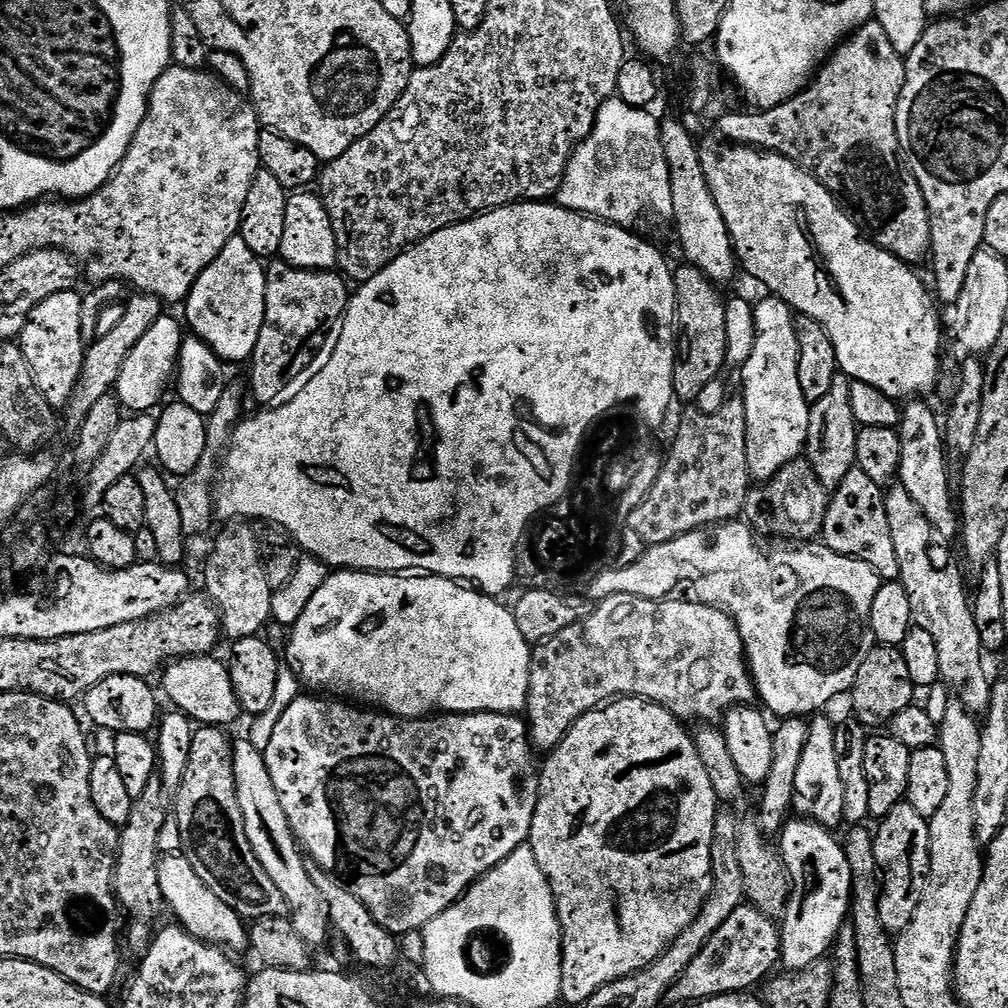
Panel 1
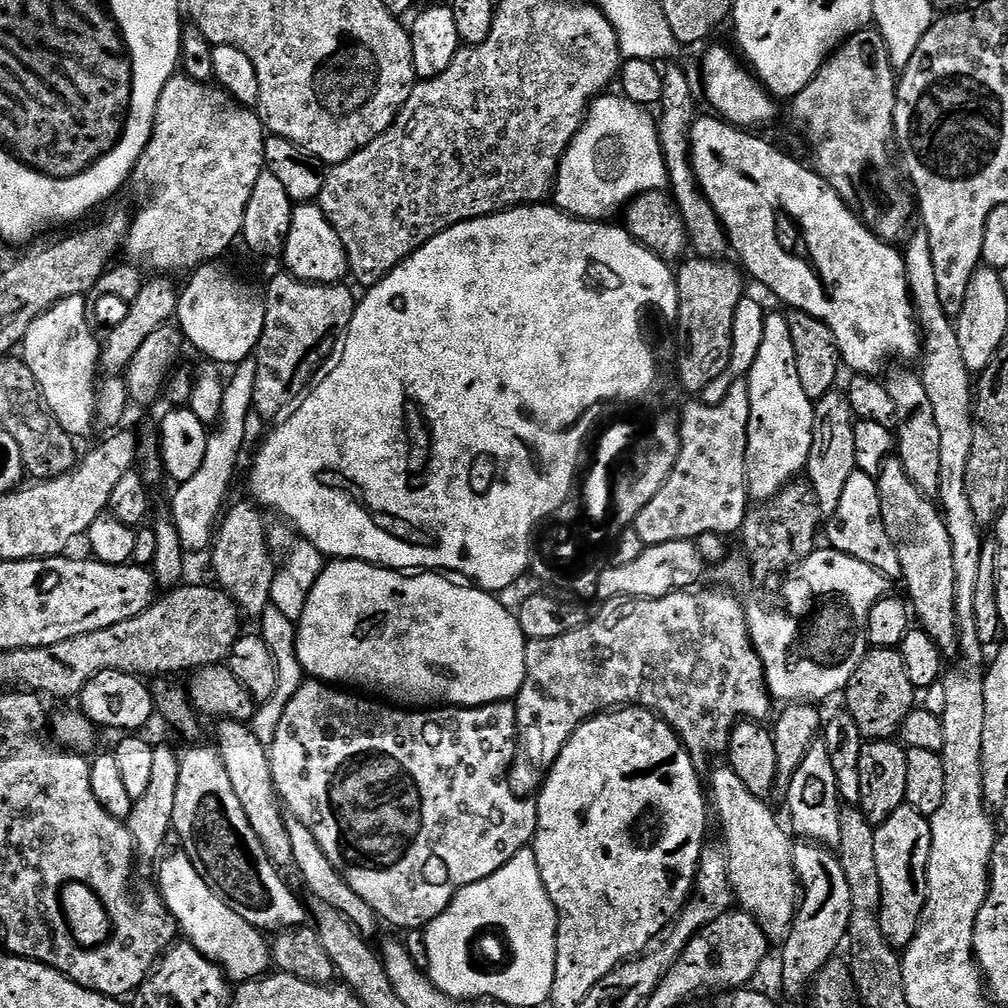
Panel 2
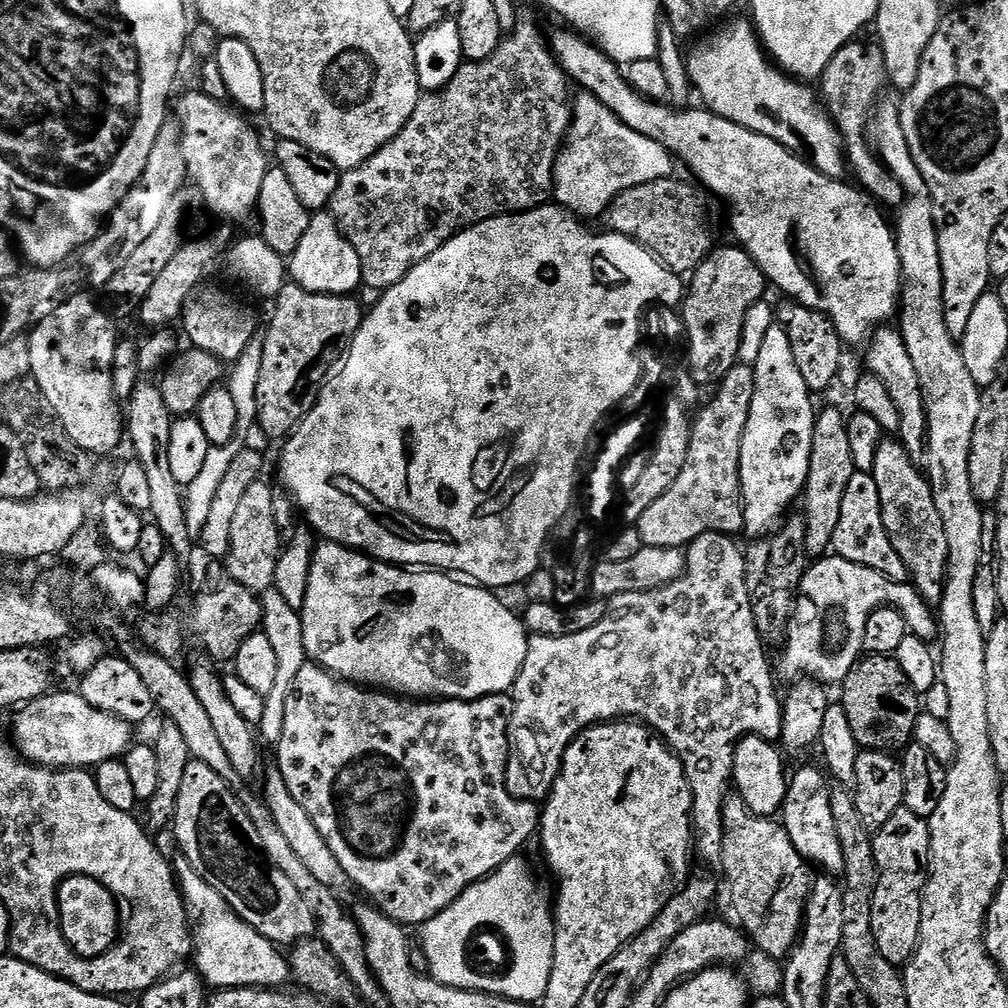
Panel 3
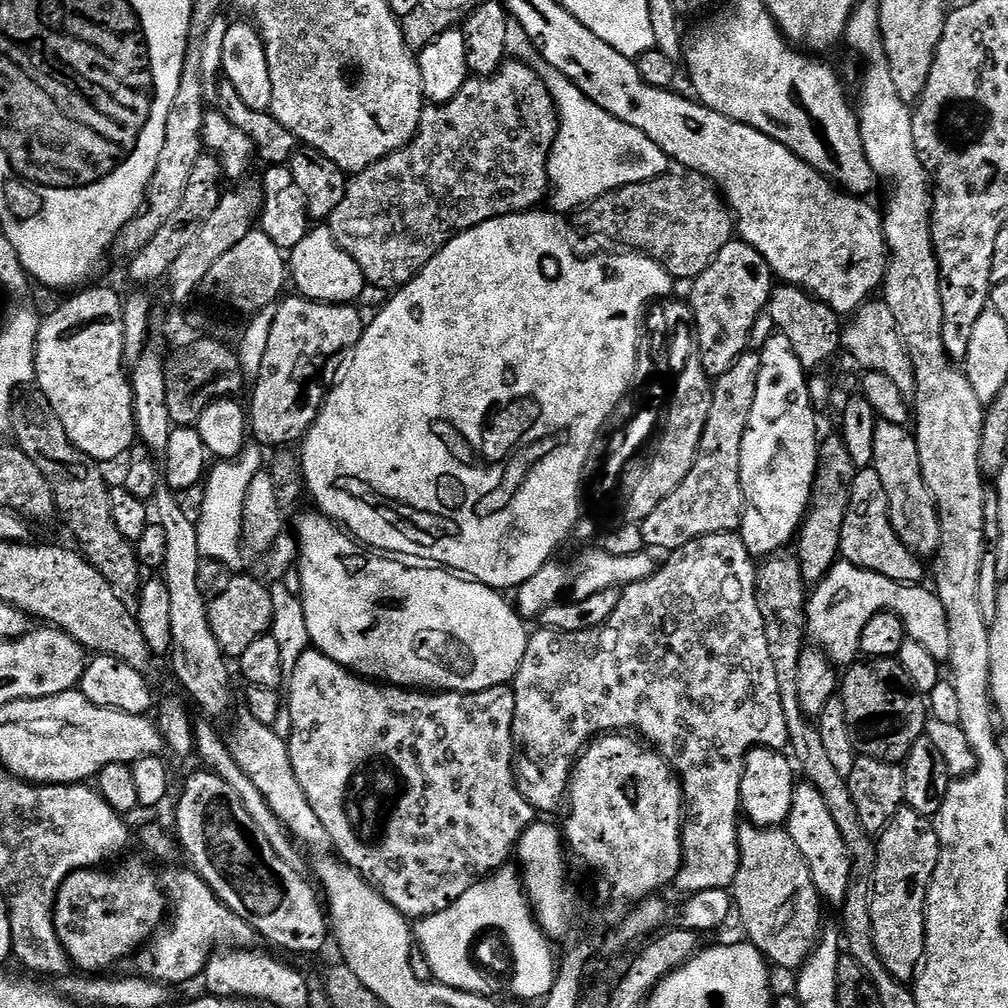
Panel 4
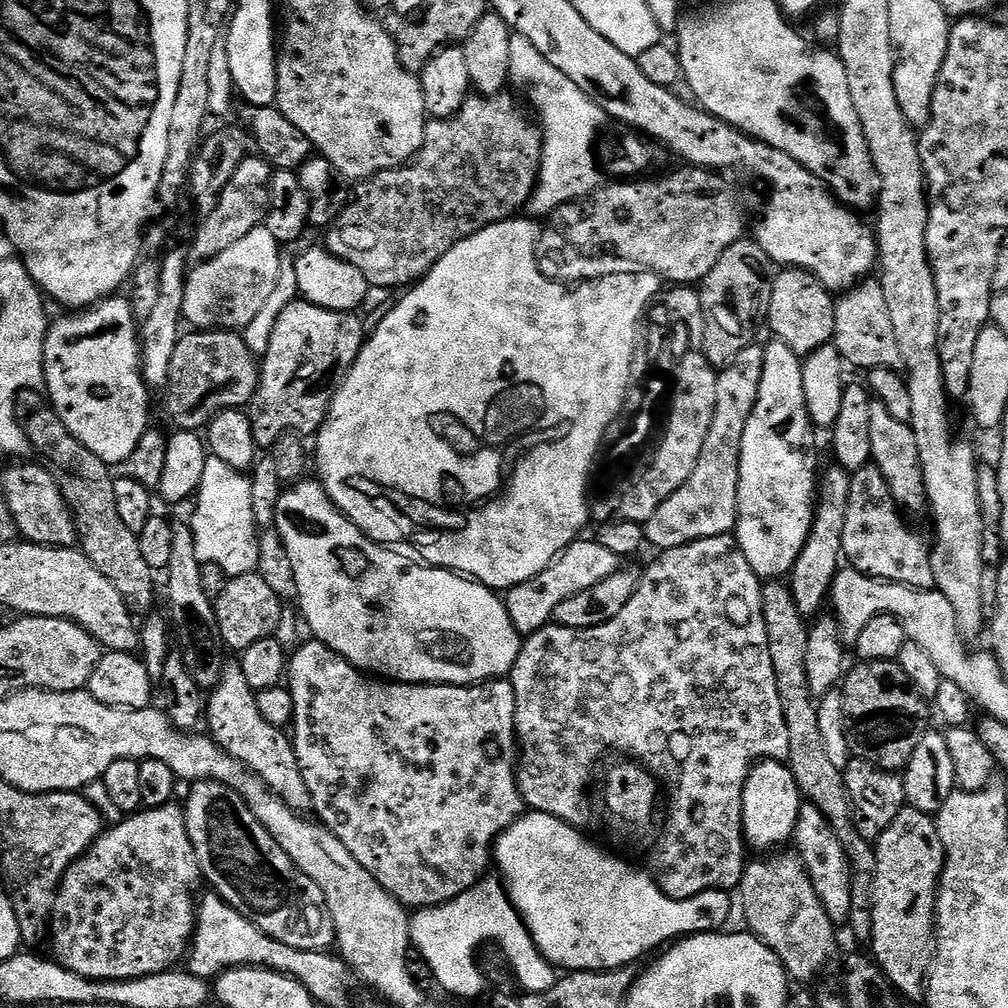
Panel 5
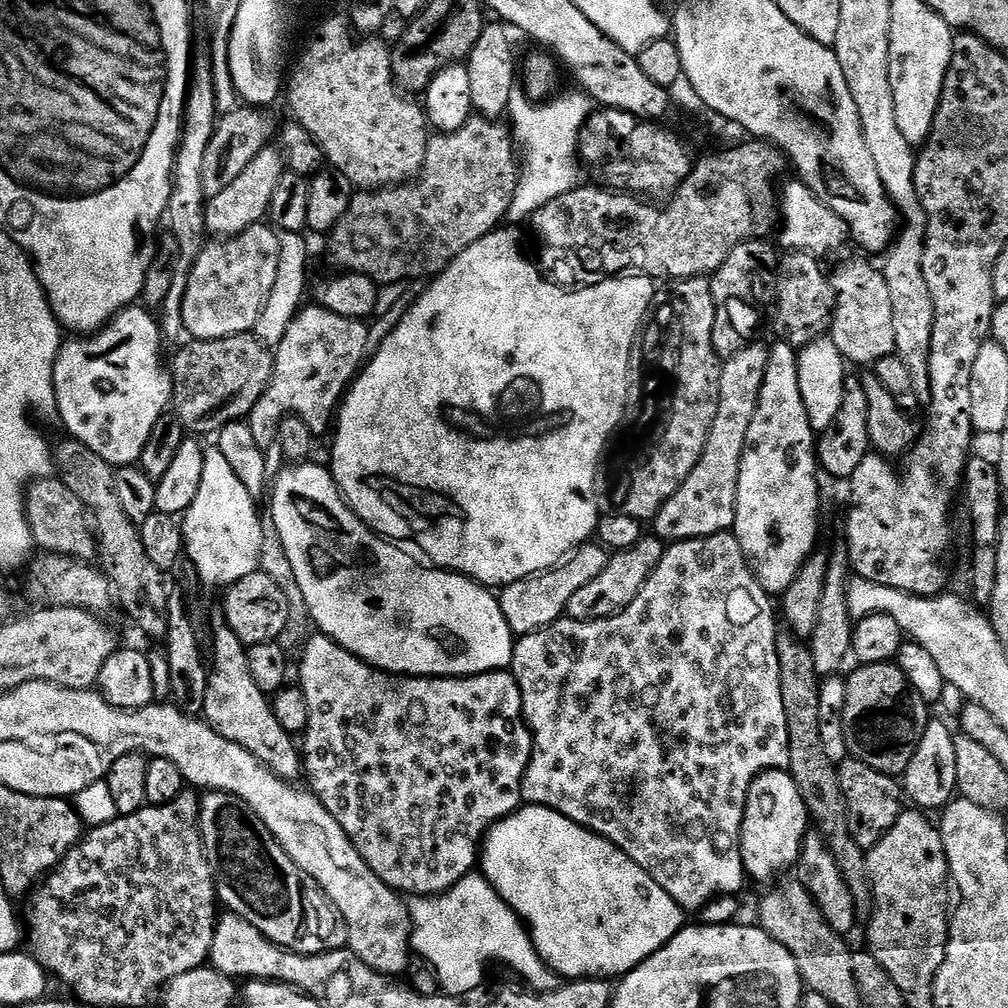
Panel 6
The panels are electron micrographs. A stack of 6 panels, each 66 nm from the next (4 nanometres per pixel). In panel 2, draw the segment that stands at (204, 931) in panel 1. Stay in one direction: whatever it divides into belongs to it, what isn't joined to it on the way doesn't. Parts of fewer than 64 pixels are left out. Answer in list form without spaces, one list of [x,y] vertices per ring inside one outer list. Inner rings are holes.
[[[182,850],[166,856],[159,861],[158,891],[168,907],[168,913],[176,920],[176,927],[183,939],[192,944],[198,954],[218,965],[229,981],[260,979],[270,968],[270,944],[265,933],[250,926],[242,914],[234,914],[234,910],[230,910],[230,906],[226,906],[226,902],[222,902],[222,898],[218,898],[218,894],[214,894],[206,882],[202,882],[202,874],[194,870],[190,858]]]

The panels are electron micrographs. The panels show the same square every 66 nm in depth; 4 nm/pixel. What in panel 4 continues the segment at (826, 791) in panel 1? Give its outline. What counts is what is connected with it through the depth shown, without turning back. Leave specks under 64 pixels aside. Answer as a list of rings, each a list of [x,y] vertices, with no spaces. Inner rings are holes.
[[[807,782],[797,783],[794,790],[794,802],[790,806],[790,814],[786,830],[790,838],[794,838],[794,846],[802,850],[802,858],[806,858],[806,866],[810,866],[810,878],[814,878],[814,886],[821,901],[825,905],[833,904],[838,910],[846,902],[846,890],[850,886],[852,859],[846,850],[846,842],[842,842],[842,834],[834,817],[830,815],[830,806],[814,785]]]

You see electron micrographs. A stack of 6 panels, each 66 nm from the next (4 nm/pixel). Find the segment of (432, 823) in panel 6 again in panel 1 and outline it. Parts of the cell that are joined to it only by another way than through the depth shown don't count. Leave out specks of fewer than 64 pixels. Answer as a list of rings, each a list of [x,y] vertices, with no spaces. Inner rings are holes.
[[[301,694],[286,707],[271,735],[270,746],[264,750],[266,770],[270,770],[270,779],[278,798],[282,801],[282,810],[290,822],[290,830],[296,835],[299,847],[306,853],[307,859],[317,864],[328,875],[336,877],[374,914],[374,918],[383,928],[397,937],[407,932],[419,932],[438,914],[442,914],[456,903],[480,877],[496,868],[514,850],[529,843],[528,835],[532,829],[532,819],[536,809],[536,796],[524,793],[520,783],[524,775],[532,768],[534,749],[530,743],[528,725],[519,715],[506,712],[465,712],[463,714],[433,714],[418,720],[404,720],[401,716],[389,716],[379,710],[365,710],[336,698],[319,700],[319,695]]]

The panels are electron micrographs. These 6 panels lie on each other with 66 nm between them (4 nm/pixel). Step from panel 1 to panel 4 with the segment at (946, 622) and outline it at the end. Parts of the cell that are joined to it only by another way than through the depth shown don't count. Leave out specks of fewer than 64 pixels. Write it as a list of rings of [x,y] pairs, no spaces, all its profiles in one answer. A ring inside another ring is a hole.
[[[877,419],[874,430],[874,458],[871,465],[886,490],[888,517],[894,534],[915,556],[935,557],[940,549],[940,519],[934,498],[922,478],[922,462],[918,462],[918,442],[905,425]]]

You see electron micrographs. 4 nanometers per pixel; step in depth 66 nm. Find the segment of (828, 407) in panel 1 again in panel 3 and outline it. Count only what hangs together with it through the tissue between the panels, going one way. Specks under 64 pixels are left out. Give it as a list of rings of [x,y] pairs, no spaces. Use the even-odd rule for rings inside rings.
[[[821,407],[816,414],[810,470],[802,493],[802,515],[806,522],[806,550],[809,557],[823,558],[829,555],[834,542],[834,530],[838,530],[838,517],[842,514],[842,498],[846,495],[846,485],[856,472],[845,413],[840,413],[836,408]]]

